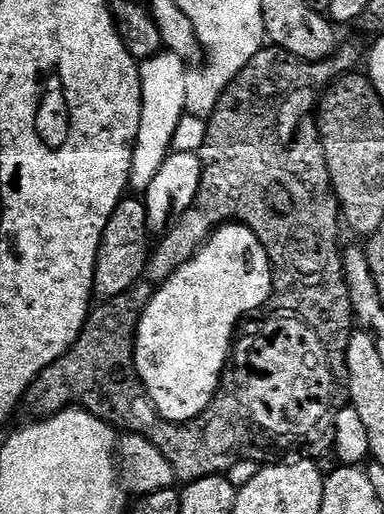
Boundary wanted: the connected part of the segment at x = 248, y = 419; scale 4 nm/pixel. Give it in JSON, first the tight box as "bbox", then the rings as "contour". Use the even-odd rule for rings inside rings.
{"bbox":[25,45,353,484],"contour":[[[265,45],[253,57],[253,61],[249,61],[249,65],[245,65],[245,69],[241,69],[241,73],[234,81],[223,91],[223,96],[217,101],[215,112],[211,114],[211,118],[206,120],[207,132],[205,133],[204,145],[197,152],[199,160],[203,163],[203,172],[201,173],[201,189],[197,193],[197,197],[193,201],[193,205],[189,205],[189,209],[185,209],[185,213],[173,226],[171,226],[167,234],[158,240],[159,248],[154,248],[153,254],[148,258],[145,277],[136,281],[128,291],[121,293],[121,297],[113,297],[106,301],[100,302],[98,306],[88,315],[85,325],[81,329],[81,333],[77,337],[77,341],[67,354],[63,355],[54,363],[49,365],[49,369],[42,371],[37,378],[35,384],[27,390],[25,400],[26,406],[31,406],[36,411],[36,416],[46,417],[56,415],[58,411],[68,410],[72,404],[78,405],[82,410],[88,411],[101,421],[114,424],[116,428],[122,429],[124,432],[140,435],[145,437],[153,445],[157,445],[157,449],[161,449],[161,453],[165,457],[165,461],[169,461],[169,465],[173,465],[176,480],[182,481],[184,484],[197,481],[201,477],[209,477],[210,475],[218,475],[220,473],[230,472],[233,465],[237,465],[241,461],[253,461],[260,465],[274,465],[277,463],[286,463],[302,447],[311,447],[314,443],[322,441],[323,437],[330,434],[330,423],[334,420],[334,416],[348,404],[353,397],[349,382],[349,361],[347,360],[347,346],[353,334],[353,316],[351,314],[351,298],[349,297],[349,289],[347,282],[343,276],[343,257],[341,254],[341,246],[339,247],[339,227],[341,228],[341,208],[339,200],[335,197],[335,190],[331,187],[331,178],[329,177],[329,169],[327,162],[319,157],[319,167],[311,167],[311,157],[307,158],[304,163],[267,163],[267,145],[289,145],[287,143],[269,143],[271,137],[269,129],[283,129],[284,123],[281,119],[269,119],[267,115],[285,115],[285,113],[271,113],[271,111],[288,111],[294,109],[298,103],[314,104],[317,99],[317,93],[322,92],[336,78],[337,70],[331,61],[326,62],[307,62],[298,59],[293,53],[287,52],[283,48],[272,45]],[[229,223],[239,223],[257,237],[257,241],[261,241],[261,245],[267,250],[267,255],[271,259],[271,274],[273,276],[273,286],[271,289],[271,297],[265,308],[265,319],[261,325],[261,333],[266,341],[261,341],[257,345],[257,351],[254,353],[251,369],[247,373],[247,377],[243,378],[241,383],[235,388],[220,389],[215,392],[211,403],[203,411],[203,414],[197,419],[185,424],[168,423],[167,420],[159,418],[159,412],[152,405],[151,400],[147,397],[147,392],[143,389],[143,384],[139,382],[139,374],[135,368],[135,332],[139,330],[139,316],[143,314],[143,310],[149,305],[149,301],[154,297],[156,290],[167,282],[167,278],[173,274],[181,265],[185,265],[191,259],[195,258],[195,254],[199,252],[199,248],[219,230],[220,227]]]}

